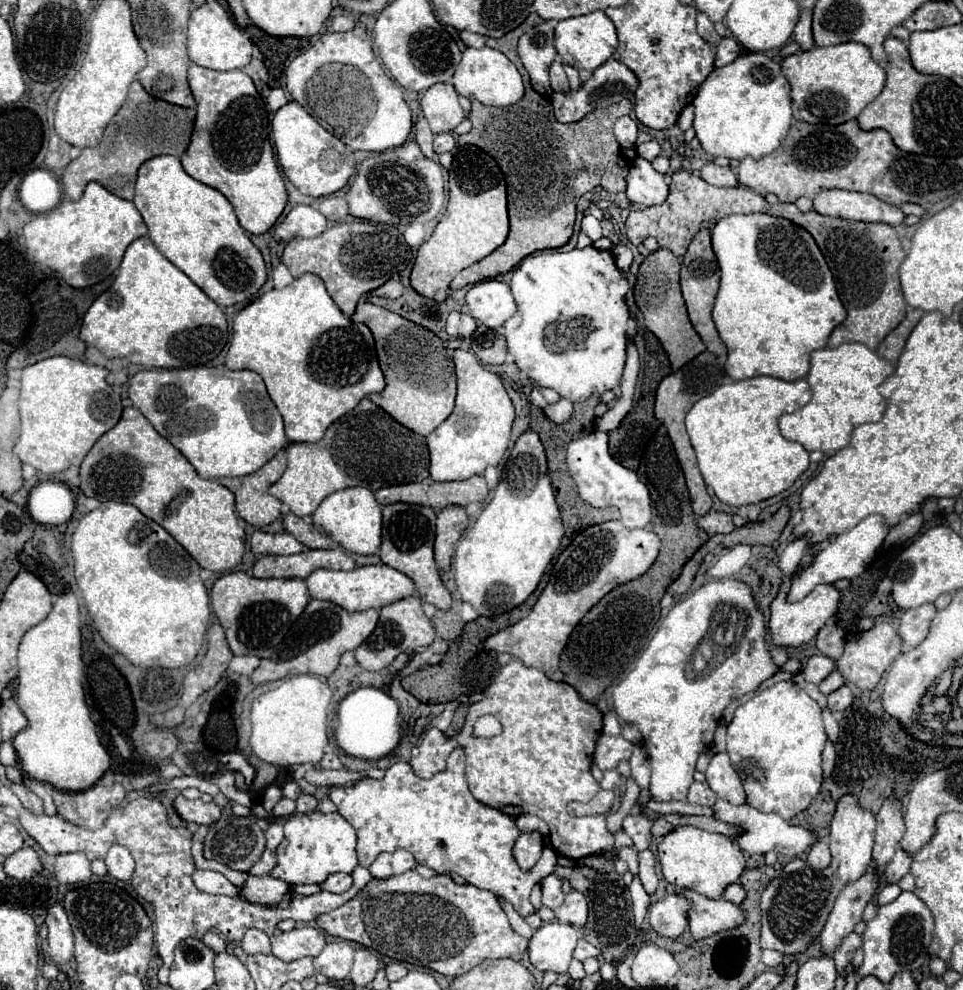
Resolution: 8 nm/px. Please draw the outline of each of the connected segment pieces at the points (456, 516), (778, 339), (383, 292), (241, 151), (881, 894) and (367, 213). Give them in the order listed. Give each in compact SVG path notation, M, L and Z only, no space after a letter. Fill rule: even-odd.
M450 505L438 513L434 557L436 557L440 571L450 569L452 555L454 555L454 543L460 539L466 525L468 525L468 515L466 515L464 507Z
M764 213L728 215L714 225L712 245L722 275L712 317L728 347L725 372L734 381L758 375L770 375L784 381L806 377L810 371L810 351L826 347L834 327L846 319L846 309L838 299L830 267L812 235L788 219Z
M392 278L388 280L384 285L380 286L378 289L375 289L374 291L371 291L369 294L372 296L378 296L378 297L400 297L402 296L404 291L404 286L402 283L395 279Z
M192 65L188 69L188 83L190 83L192 95L196 99L198 115L196 115L192 141L186 149L186 153L180 157L182 167L186 167L186 171L190 171L190 175L194 175L194 179L222 191L222 195L226 195L226 199L230 199L230 205L234 207L236 217L244 231L248 231L252 235L266 233L276 223L276 219L282 215L282 211L286 207L286 187L284 187L282 175L278 171L278 165L276 165L276 159L272 153L268 111L266 111L266 105L264 105L260 93L256 91L252 79L246 73L242 73L240 69L212 71L212 69L204 69L200 65Z
M886 885L884 889L878 891L876 901L878 901L878 905L886 905L886 903L892 903L894 899L898 899L900 893L902 893L902 891L900 891L898 885Z
M420 117L414 123L416 143L410 141L396 149L366 157L358 165L356 177L346 193L350 215L374 223L388 223L388 225L410 225L414 221L424 223L434 219L444 205L444 179L442 179L442 167L432 161L434 155L432 139L434 133L430 131L426 119Z

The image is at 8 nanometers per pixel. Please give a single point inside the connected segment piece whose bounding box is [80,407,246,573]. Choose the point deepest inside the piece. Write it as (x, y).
(133, 463)

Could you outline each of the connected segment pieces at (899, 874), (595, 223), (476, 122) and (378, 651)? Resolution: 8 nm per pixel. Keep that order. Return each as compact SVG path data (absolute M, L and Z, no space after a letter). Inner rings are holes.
M898 849L896 855L892 857L892 861L884 869L886 883L898 883L910 871L910 863L912 863L912 857L906 855L906 851Z
M586 215L582 219L582 231L592 239L592 241L598 241L602 237L602 231L600 231L600 221L592 215Z
M532 13L526 23L522 23L522 27L516 27L514 31L506 33L504 37L500 39L492 39L488 37L486 39L486 45L492 47L492 49L498 49L502 51L516 67L518 71L522 73L522 79L524 79L524 87L526 87L526 93L524 97L514 103L514 105L508 105L508 107L488 107L488 105L482 105L480 101L472 101L472 111L470 111L470 121L472 121L472 131L466 133L466 135L460 135L458 137L458 143L460 145L476 145L480 149L484 149L486 153L490 153L504 177L506 177L506 185L508 185L508 215L510 215L510 235L506 239L506 243L502 247L498 247L498 251L490 253L486 259L466 267L464 271L460 271L454 281L452 281L452 289L460 289L460 287L466 287L466 285L472 285L472 283L480 283L484 279L490 279L490 277L496 277L496 275L502 275L502 273L508 273L510 269L514 269L524 257L528 257L530 253L534 251L542 251L542 249L556 249L556 247L564 247L572 233L574 233L574 221L576 221L576 201L590 189L602 185L606 191L624 191L626 189L626 173L628 169L624 171L618 171L614 167L614 163L624 163L628 167L628 163L620 157L620 143L616 141L614 133L612 133L612 127L614 127L614 121L622 115L628 115L632 111L632 103L628 99L622 99L618 105L610 105L606 109L598 109L598 111L592 111L590 115L586 115L586 119L578 121L578 123L570 123L570 125L562 125L554 119L554 111L552 111L552 105L550 105L550 99L546 99L544 95L536 93L532 87L530 87L530 79L528 79L528 73L526 69L522 67L520 59L518 59L518 53L516 53L516 43L520 39L522 33L526 33L530 27L538 25L542 19Z
M404 597L396 603L390 603L380 609L380 621L374 629L374 633L362 643L354 655L356 661L366 669L366 671L380 671L388 667L400 653L406 653L408 649L416 647L428 647L434 641L434 627L432 621L424 615L422 611L422 599L420 597Z

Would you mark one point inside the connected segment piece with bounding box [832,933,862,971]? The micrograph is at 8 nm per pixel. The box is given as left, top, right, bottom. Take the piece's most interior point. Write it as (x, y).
(843, 955)

